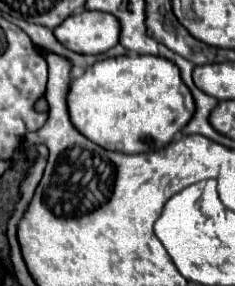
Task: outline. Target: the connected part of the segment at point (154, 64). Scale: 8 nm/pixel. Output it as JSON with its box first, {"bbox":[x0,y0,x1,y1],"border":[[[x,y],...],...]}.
{"bbox":[68,56,196,154],"border":[[[118,56],[106,58],[90,66],[84,76],[72,80],[68,92],[68,112],[72,124],[92,142],[102,148],[124,152],[124,154],[144,154],[152,150],[166,148],[176,132],[180,132],[196,112],[196,102],[180,78],[178,66],[166,58],[158,56]]]}

